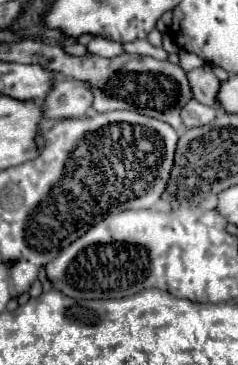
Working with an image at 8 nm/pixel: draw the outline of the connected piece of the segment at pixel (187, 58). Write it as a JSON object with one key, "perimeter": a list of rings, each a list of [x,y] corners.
{"perimeter":[[[181,50],[181,52],[179,53],[179,59],[181,67],[186,72],[205,64],[205,62],[196,54],[189,53],[185,50]]]}

